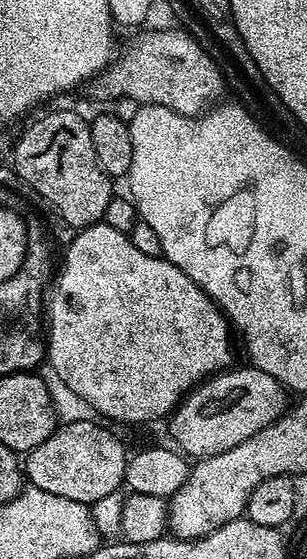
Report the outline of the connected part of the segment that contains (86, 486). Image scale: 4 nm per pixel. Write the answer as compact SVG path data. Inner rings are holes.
M77 421L76 424L56 426L52 433L41 445L37 445L32 451L26 452L27 467L25 463L25 479L30 486L39 491L53 493L57 497L65 497L69 501L77 501L88 505L96 505L102 499L107 499L118 487L124 486L126 467L129 451L123 448L123 443L111 431L102 427L102 422Z

